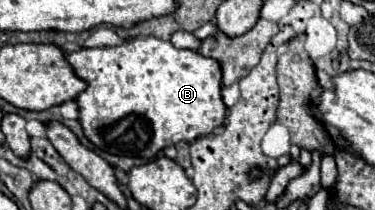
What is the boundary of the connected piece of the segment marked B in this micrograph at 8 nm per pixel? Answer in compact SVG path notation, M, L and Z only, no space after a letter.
M133 37L115 47L83 47L65 59L87 83L87 89L75 99L79 123L85 137L101 151L155 159L161 149L209 135L225 123L221 67L197 51L177 49L171 41L155 37Z

